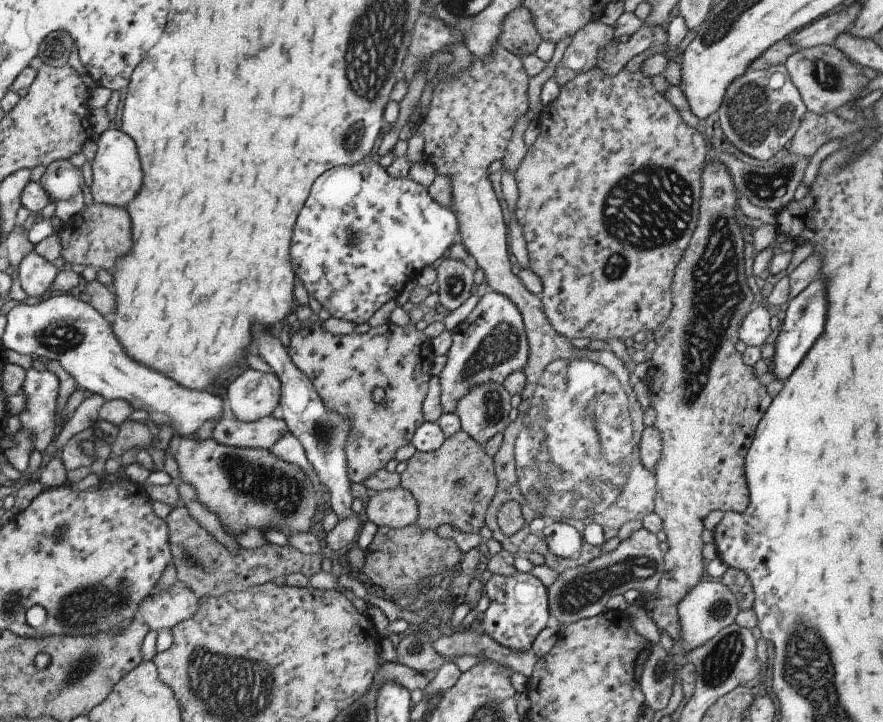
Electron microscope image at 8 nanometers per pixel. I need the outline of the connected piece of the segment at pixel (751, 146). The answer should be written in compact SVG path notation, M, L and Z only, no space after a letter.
M779 64L757 71L747 70L733 78L716 112L719 128L730 144L755 160L766 161L784 151L807 110L785 66Z

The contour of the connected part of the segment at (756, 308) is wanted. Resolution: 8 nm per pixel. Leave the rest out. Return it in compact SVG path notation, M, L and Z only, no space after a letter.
M755 304L741 320L741 326L737 330L737 339L746 346L761 348L766 338L771 333L770 316L765 305Z

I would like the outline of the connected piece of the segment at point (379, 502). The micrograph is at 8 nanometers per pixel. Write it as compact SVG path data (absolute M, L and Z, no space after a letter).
M399 485L381 490L367 500L365 516L377 529L401 529L417 518L414 497Z

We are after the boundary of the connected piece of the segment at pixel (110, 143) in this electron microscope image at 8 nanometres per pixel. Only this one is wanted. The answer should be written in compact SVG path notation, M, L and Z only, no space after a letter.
M113 126L99 135L97 151L91 161L91 197L98 205L119 206L125 208L127 202L141 188L141 170L135 152L135 144L127 134L115 130Z

